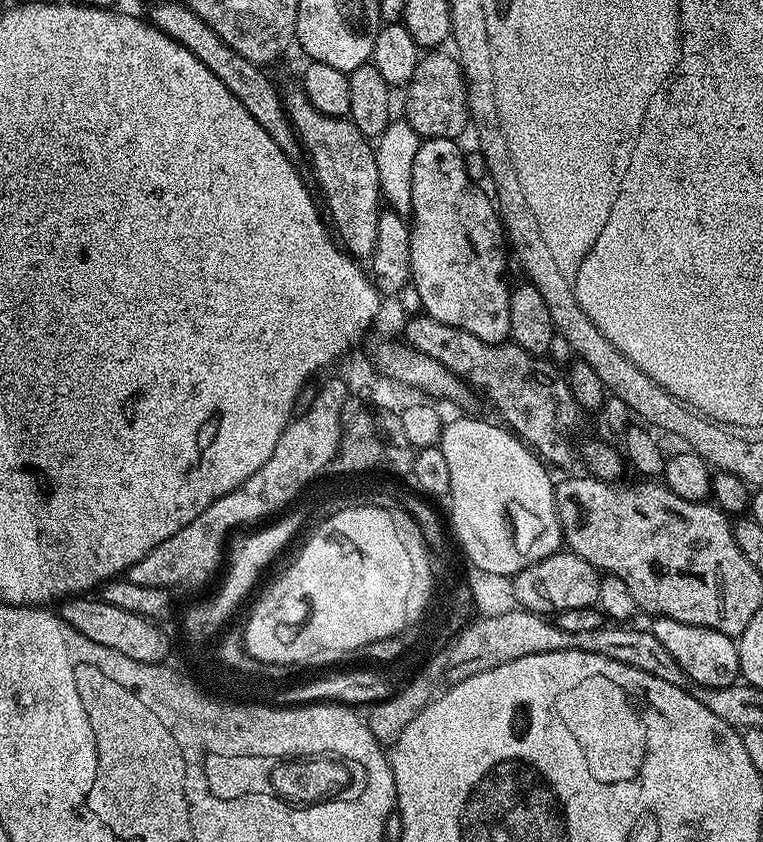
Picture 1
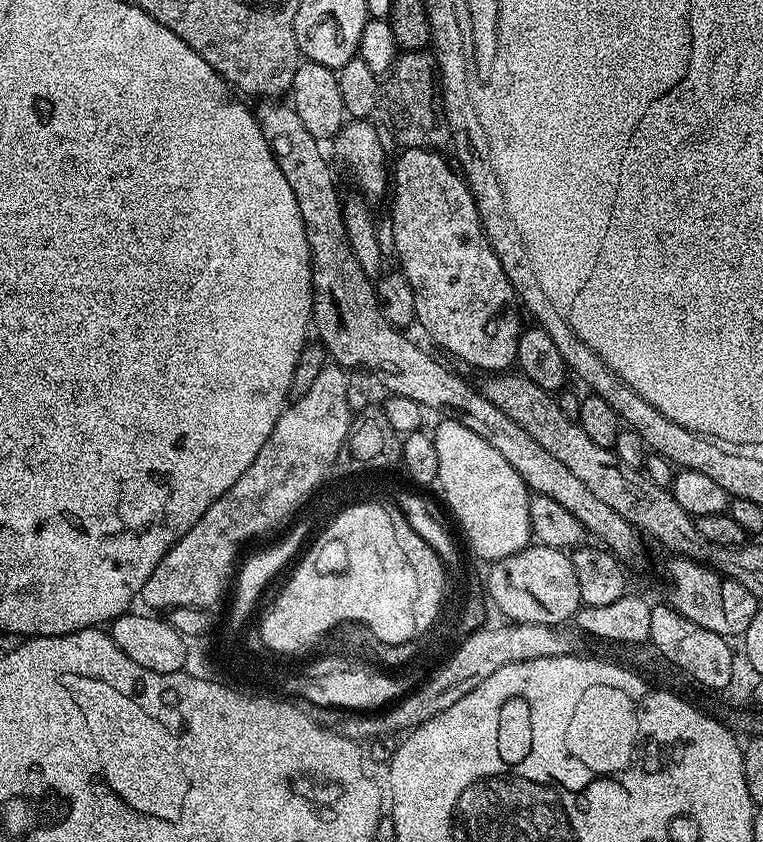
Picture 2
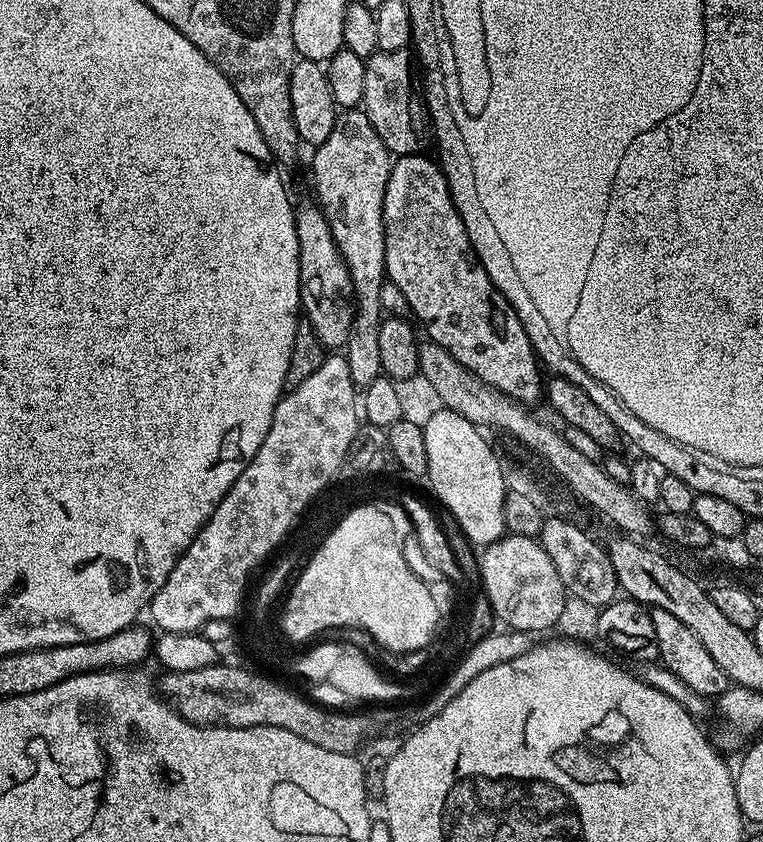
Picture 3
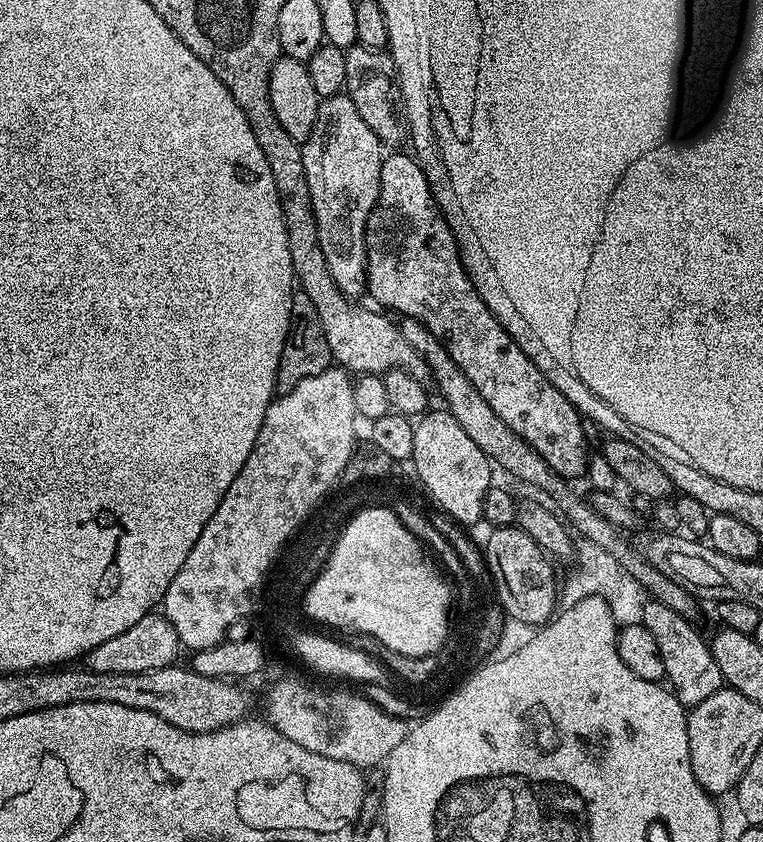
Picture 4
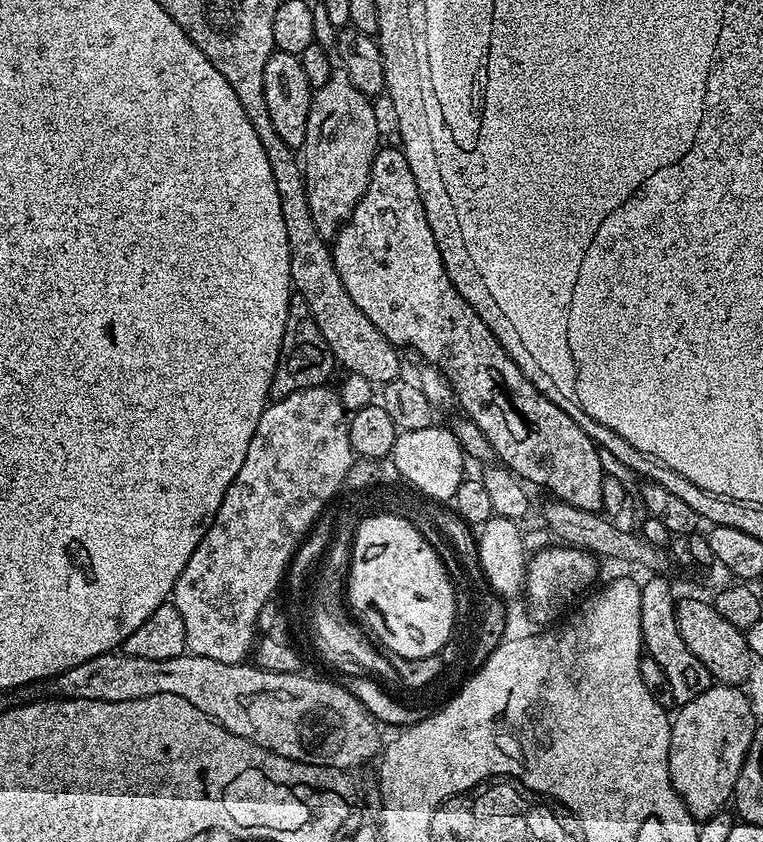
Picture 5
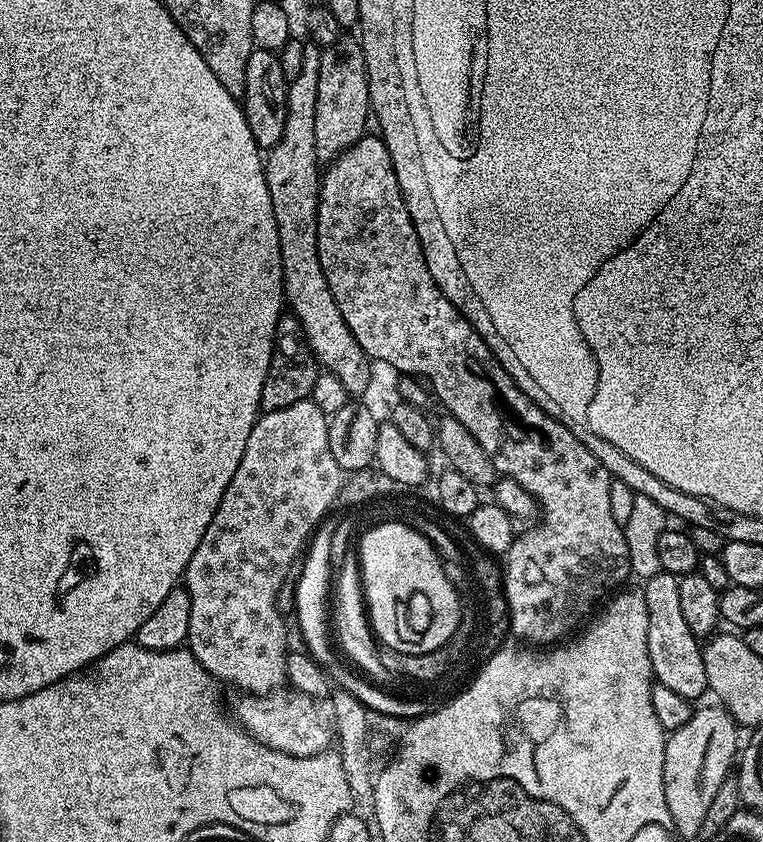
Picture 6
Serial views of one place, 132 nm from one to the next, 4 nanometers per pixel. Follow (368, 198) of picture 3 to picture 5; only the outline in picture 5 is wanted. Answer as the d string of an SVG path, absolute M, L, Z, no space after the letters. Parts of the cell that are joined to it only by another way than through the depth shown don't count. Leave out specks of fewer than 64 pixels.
M343 70L333 71L326 86L313 91L302 149L302 167L308 209L316 233L325 238L335 237L348 223L368 185L372 163L382 144L380 124L376 121L372 104L373 101L354 86Z

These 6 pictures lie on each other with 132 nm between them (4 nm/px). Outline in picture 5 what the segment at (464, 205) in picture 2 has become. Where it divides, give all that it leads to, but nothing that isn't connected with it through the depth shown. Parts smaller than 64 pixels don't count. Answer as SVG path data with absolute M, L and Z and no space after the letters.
M384 146L377 151L370 170L370 179L366 190L362 194L362 198L356 203L356 208L352 212L348 223L336 233L330 247L332 249L332 265L336 267L338 278L342 278L342 286L346 286L346 294L350 294L350 298L354 298L354 306L358 306L358 310L362 310L362 314L366 314L366 318L370 318L370 322L374 322L374 326L378 326L378 330L391 344L403 346L404 343L408 343L410 347L416 348L417 354L422 358L421 361L427 362L438 369L449 380L449 384L453 388L455 403L458 405L459 410L461 408L476 423L477 430L488 439L489 446L496 451L496 456L500 459L497 461L503 467L529 485L532 483L537 484L540 488L549 488L552 491L551 495L555 499L565 500L570 506L578 506L582 510L590 512L600 512L603 509L602 486L604 485L605 474L599 461L597 441L595 439L591 440L584 433L583 426L576 424L575 418L566 409L559 408L559 406L564 406L561 406L556 400L546 398L546 394L542 394L537 390L534 382L530 382L530 378L526 378L526 374L522 374L520 364L517 361L512 361L511 354L500 345L503 344L501 337L495 336L486 326L486 322L482 322L482 318L470 306L470 302L466 302L466 298L462 298L462 294L458 294L458 290L452 285L450 278L446 274L440 251L434 242L434 234L430 230L428 219L424 213L424 203L420 197L416 175L410 170L404 153L399 147L387 148L387 146Z

